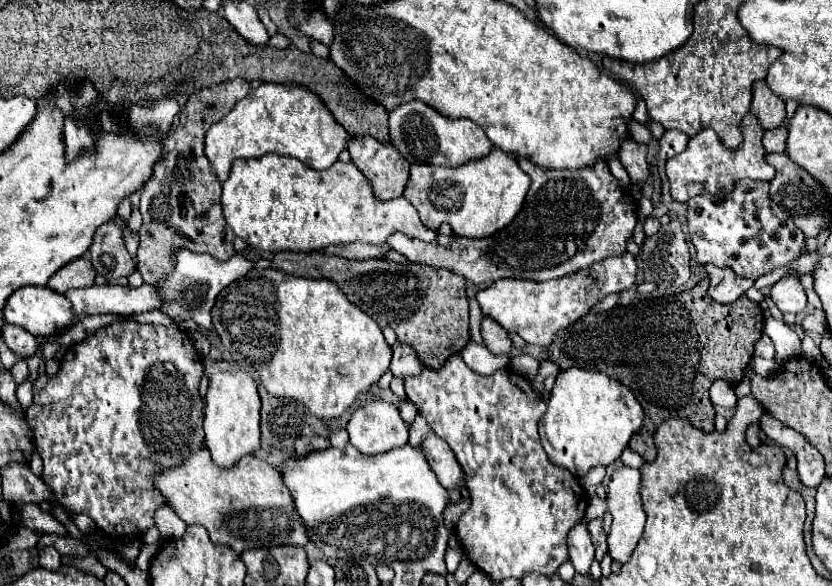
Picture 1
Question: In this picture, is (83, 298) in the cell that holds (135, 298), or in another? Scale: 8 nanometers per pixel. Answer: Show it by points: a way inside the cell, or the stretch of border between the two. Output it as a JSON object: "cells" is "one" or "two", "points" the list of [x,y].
{"cells":"one","points":[[109,299]]}

